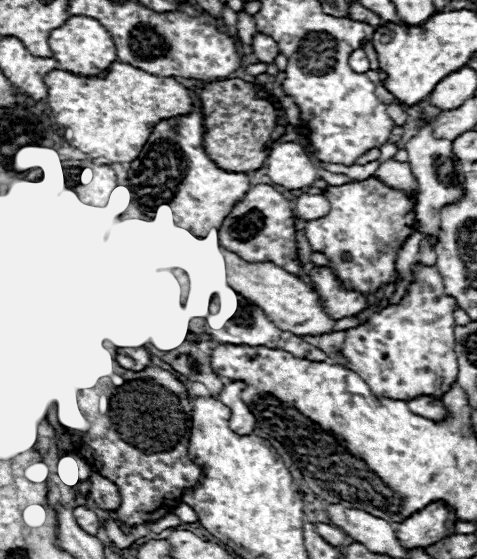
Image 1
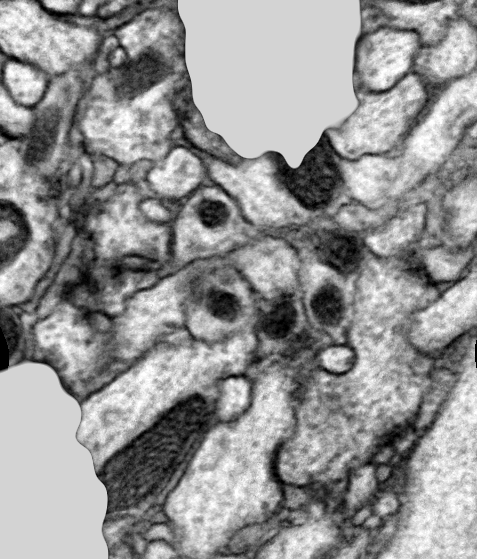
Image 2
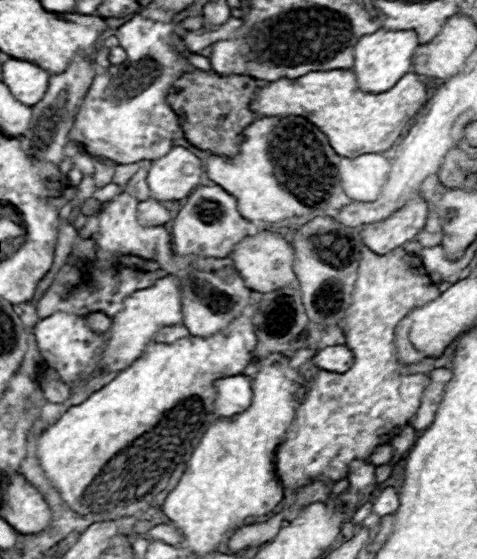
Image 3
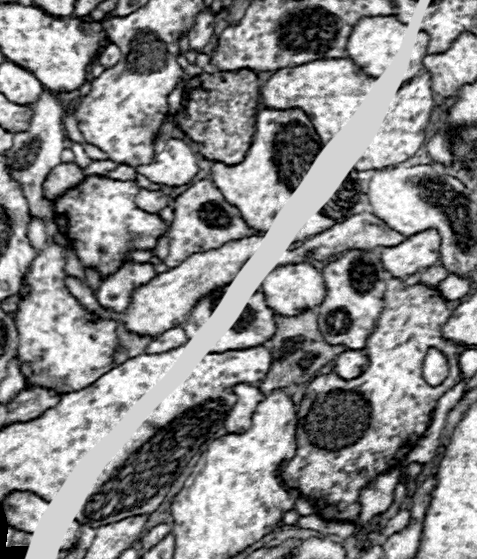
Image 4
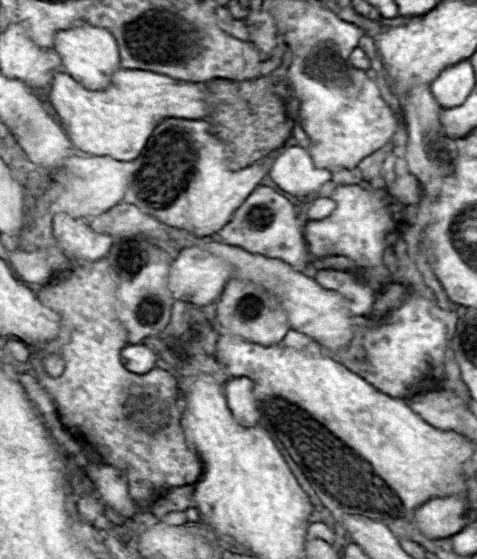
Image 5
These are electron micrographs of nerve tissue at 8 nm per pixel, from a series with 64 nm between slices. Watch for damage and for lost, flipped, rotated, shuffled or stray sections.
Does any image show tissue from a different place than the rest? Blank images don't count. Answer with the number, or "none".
none

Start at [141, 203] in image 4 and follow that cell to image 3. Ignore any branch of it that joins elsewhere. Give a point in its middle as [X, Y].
[150, 214]

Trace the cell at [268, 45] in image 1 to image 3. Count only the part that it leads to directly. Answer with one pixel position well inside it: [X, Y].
[217, 11]

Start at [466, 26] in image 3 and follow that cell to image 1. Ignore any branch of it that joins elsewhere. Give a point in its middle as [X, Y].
[26, 74]

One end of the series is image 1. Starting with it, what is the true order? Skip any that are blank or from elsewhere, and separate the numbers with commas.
1, 4, 5, 2, 3

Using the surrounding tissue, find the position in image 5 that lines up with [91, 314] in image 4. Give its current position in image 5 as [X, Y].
[376, 320]

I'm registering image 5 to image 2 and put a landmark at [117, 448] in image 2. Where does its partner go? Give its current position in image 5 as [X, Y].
[359, 448]

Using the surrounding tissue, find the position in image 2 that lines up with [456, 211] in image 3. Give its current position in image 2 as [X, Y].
[456, 211]

